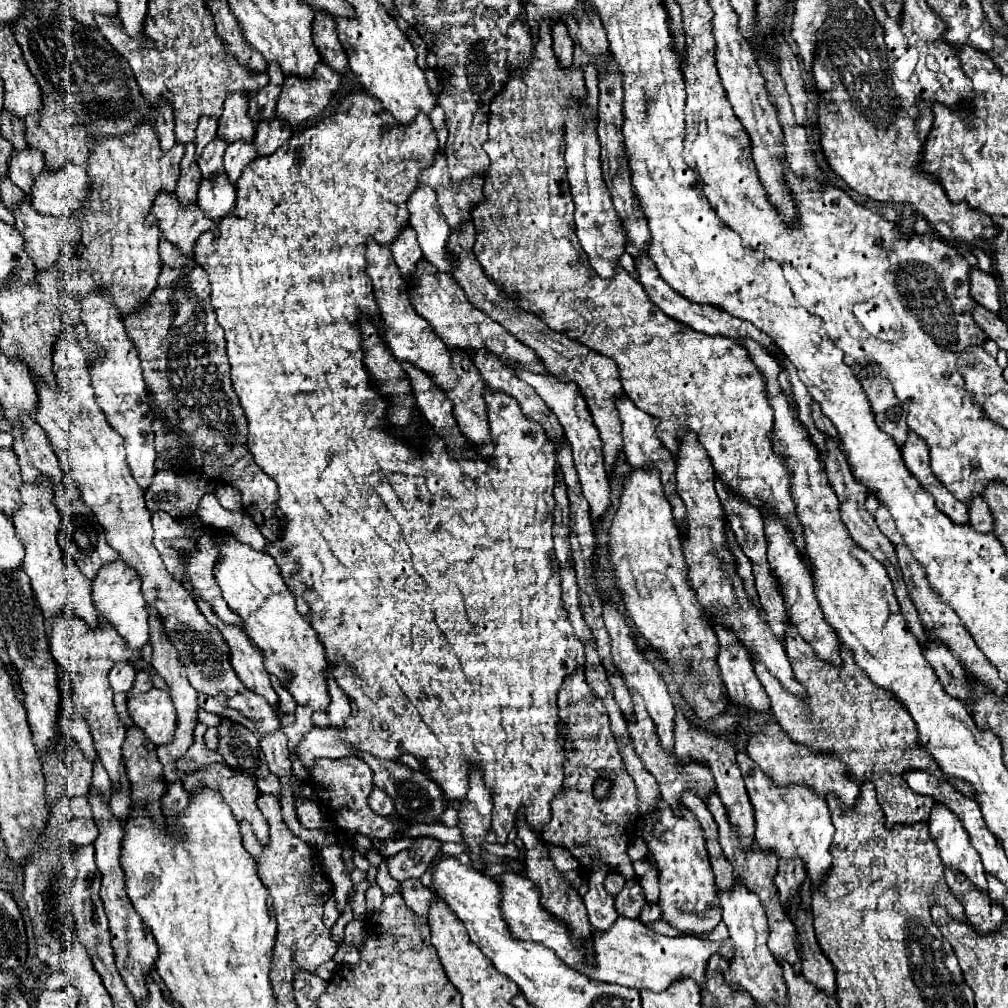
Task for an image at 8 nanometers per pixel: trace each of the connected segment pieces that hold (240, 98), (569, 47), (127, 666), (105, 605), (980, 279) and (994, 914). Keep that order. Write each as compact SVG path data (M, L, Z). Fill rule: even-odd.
M231 92L225 100L225 110L219 118L217 134L223 136L227 142L235 140L253 140L255 122L247 114L249 100L243 92Z
M555 22L553 24L553 50L565 68L573 62L573 48L575 48L575 42L569 36L567 26L563 22Z
M117 662L109 672L109 682L113 692L129 692L135 682L135 666L131 662Z
M121 558L105 564L93 580L93 604L99 612L99 618L107 620L127 642L129 648L141 650L141 646L149 640L147 632L147 610L141 594L141 578L129 568Z
M971 270L971 296L987 308L989 312L999 314L1001 312L1001 300L999 300L999 286L997 280L981 270Z
M945 868L945 880L957 900L961 900L961 904L965 906L967 920L977 932L989 934L999 930L1005 920L1005 908L999 902L991 900L987 892L979 892L979 888L975 888L975 884L967 880L967 876L955 872L953 868Z

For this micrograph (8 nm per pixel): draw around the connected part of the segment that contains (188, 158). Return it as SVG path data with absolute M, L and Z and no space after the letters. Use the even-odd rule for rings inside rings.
M191 142L191 144L185 144L185 156L181 160L181 174L177 178L177 188L175 188L175 194L181 200L181 204L195 202L199 180L201 180L201 172L195 160L195 142Z

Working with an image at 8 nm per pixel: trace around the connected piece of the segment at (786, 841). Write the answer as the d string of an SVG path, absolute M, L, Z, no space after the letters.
M737 750L737 764L745 778L747 794L753 804L755 814L755 840L763 850L773 848L777 858L801 858L805 862L807 874L813 880L813 888L819 886L821 878L831 868L831 842L835 826L831 822L831 810L825 802L825 796L819 796L809 786L789 784L777 786L749 756L745 750Z

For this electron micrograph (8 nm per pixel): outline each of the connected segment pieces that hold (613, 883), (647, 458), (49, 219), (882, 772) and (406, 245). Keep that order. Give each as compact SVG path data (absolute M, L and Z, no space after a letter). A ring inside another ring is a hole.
M611 874L611 876L607 876L607 880L605 880L605 890L607 890L611 896L617 896L617 894L623 890L623 886L625 886L625 880L623 880L619 874Z
M627 396L619 398L617 400L617 410L619 410L619 418L623 422L623 442L625 442L625 456L627 456L627 462L631 464L631 468L649 468L649 466L655 466L659 472L661 472L661 484L663 484L663 492L669 500L669 504L673 506L673 516L677 520L677 526L681 530L687 528L687 512L685 512L685 504L683 500L679 500L679 494L677 494L677 488L675 488L675 458L671 456L671 452L667 452L667 448L661 444L661 440L657 438L655 434L655 428L657 428L657 420L651 420L651 416L647 416L645 412L639 412L631 400Z
M25 194L23 202L13 210L15 226L25 236L27 254L33 258L37 270L51 268L61 252L63 228L55 216L39 214L31 206L31 196Z
M789 620L785 628L785 652L797 682L805 688L805 700L787 692L781 682L767 672L765 664L753 662L755 674L771 700L771 712L783 730L797 744L809 746L813 752L835 754L851 768L855 782L873 782L877 790L877 802L885 812L887 826L927 822L935 800L921 796L911 788L901 788L905 782L903 774L907 770L923 770L933 776L943 776L943 772L939 772L939 766L935 760L931 760L927 748L919 744L919 732L903 704L897 702L889 690L875 686L869 680L869 676L855 664L851 648L841 644L839 654L843 664L829 664L821 660L813 648L809 648L809 644L799 636L797 628ZM853 766L863 768L859 768L861 772L857 774Z
M405 226L403 232L395 238L395 244L391 246L393 258L401 270L401 274L405 278L411 276L411 272L415 270L415 264L421 260L421 248L415 240L415 230L411 226Z

